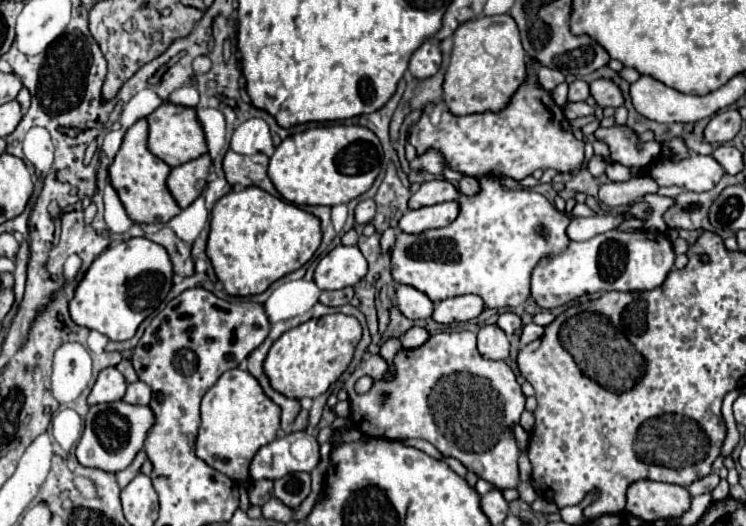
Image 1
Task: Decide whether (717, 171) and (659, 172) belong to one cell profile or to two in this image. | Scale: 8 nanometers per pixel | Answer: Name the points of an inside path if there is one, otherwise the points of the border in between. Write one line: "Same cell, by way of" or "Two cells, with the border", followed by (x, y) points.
Same cell, by way of (688, 175)

